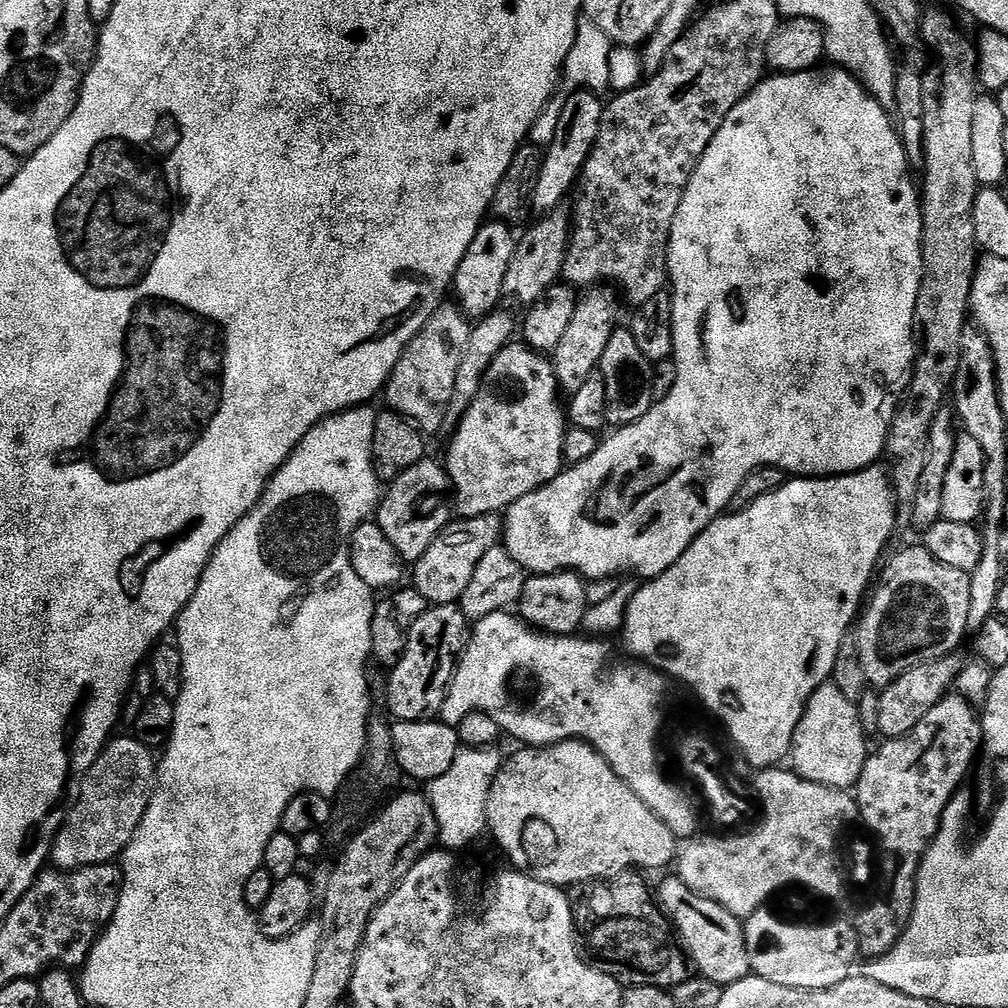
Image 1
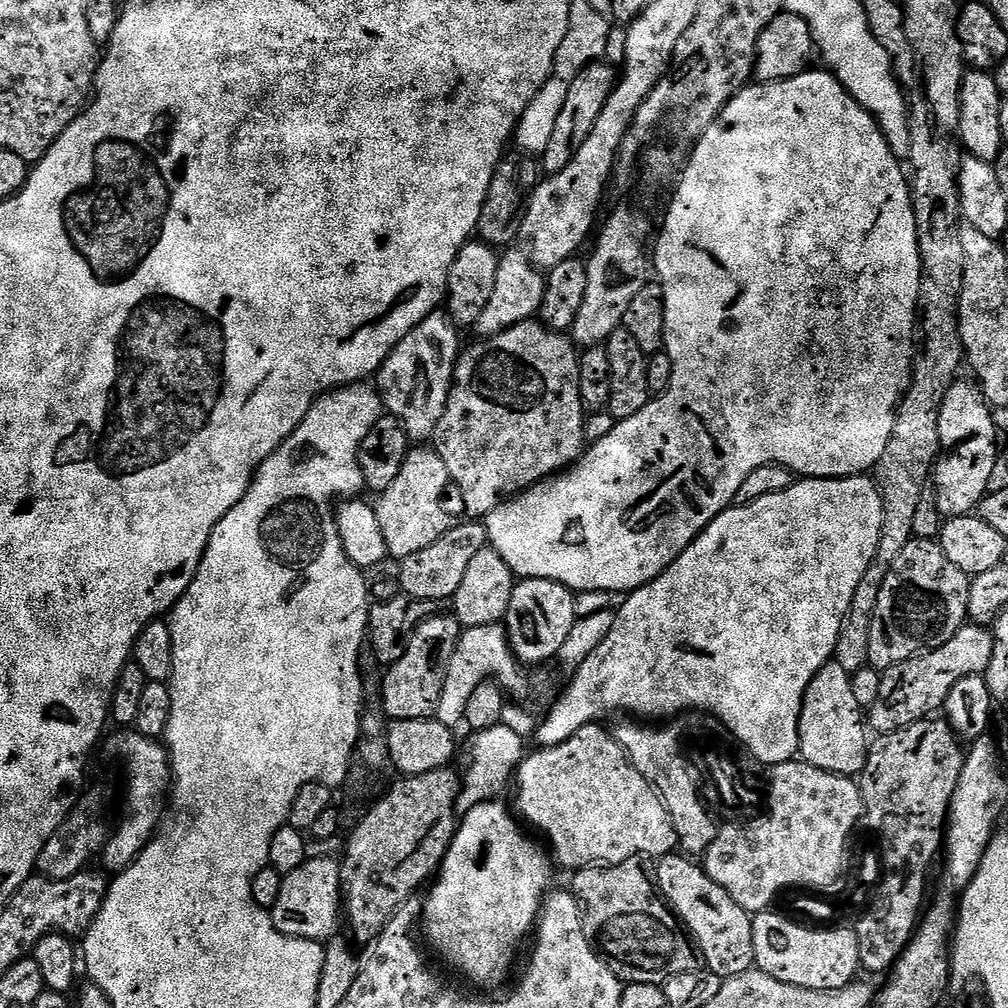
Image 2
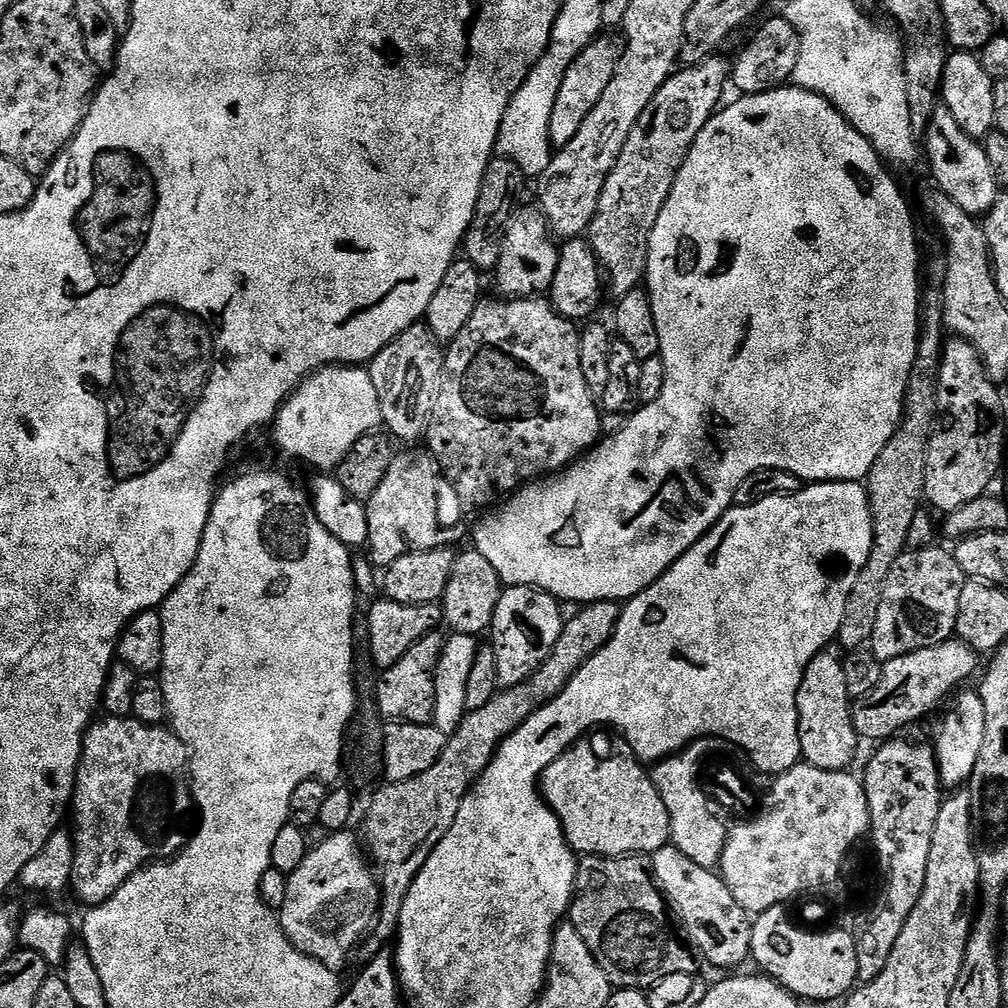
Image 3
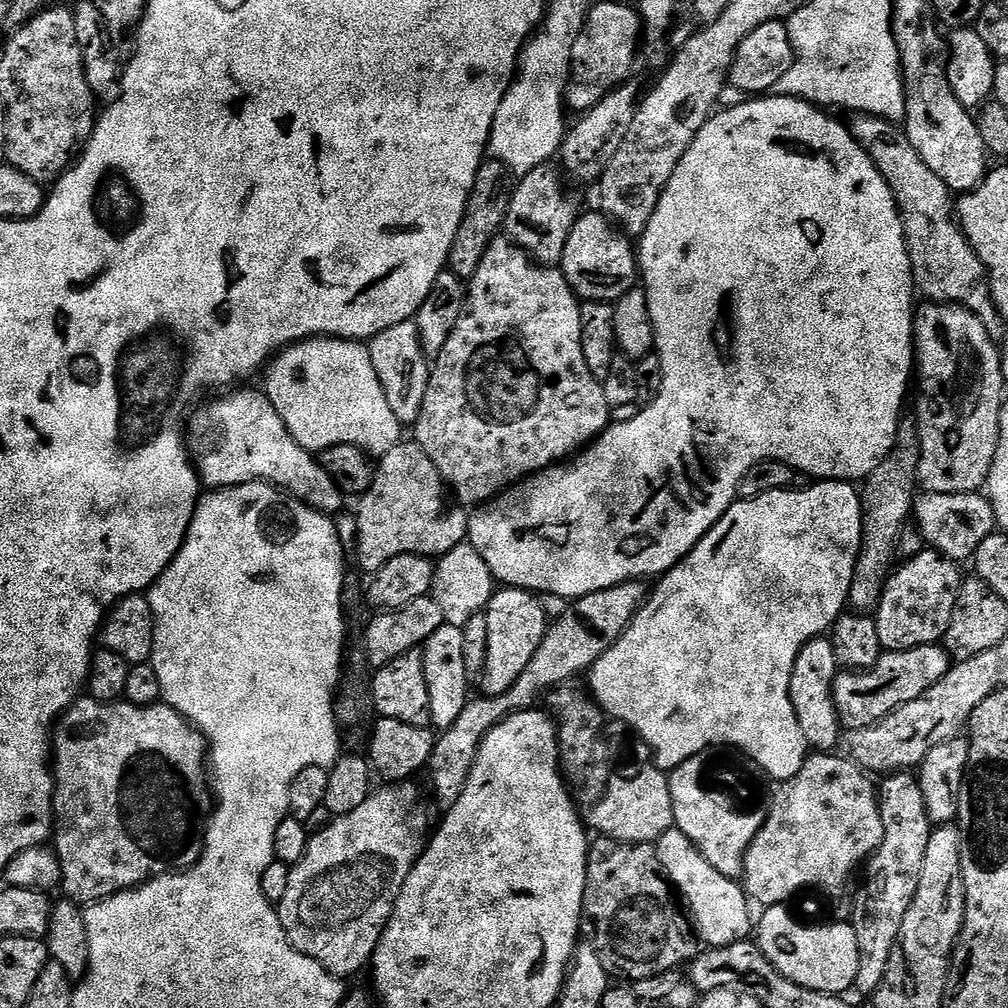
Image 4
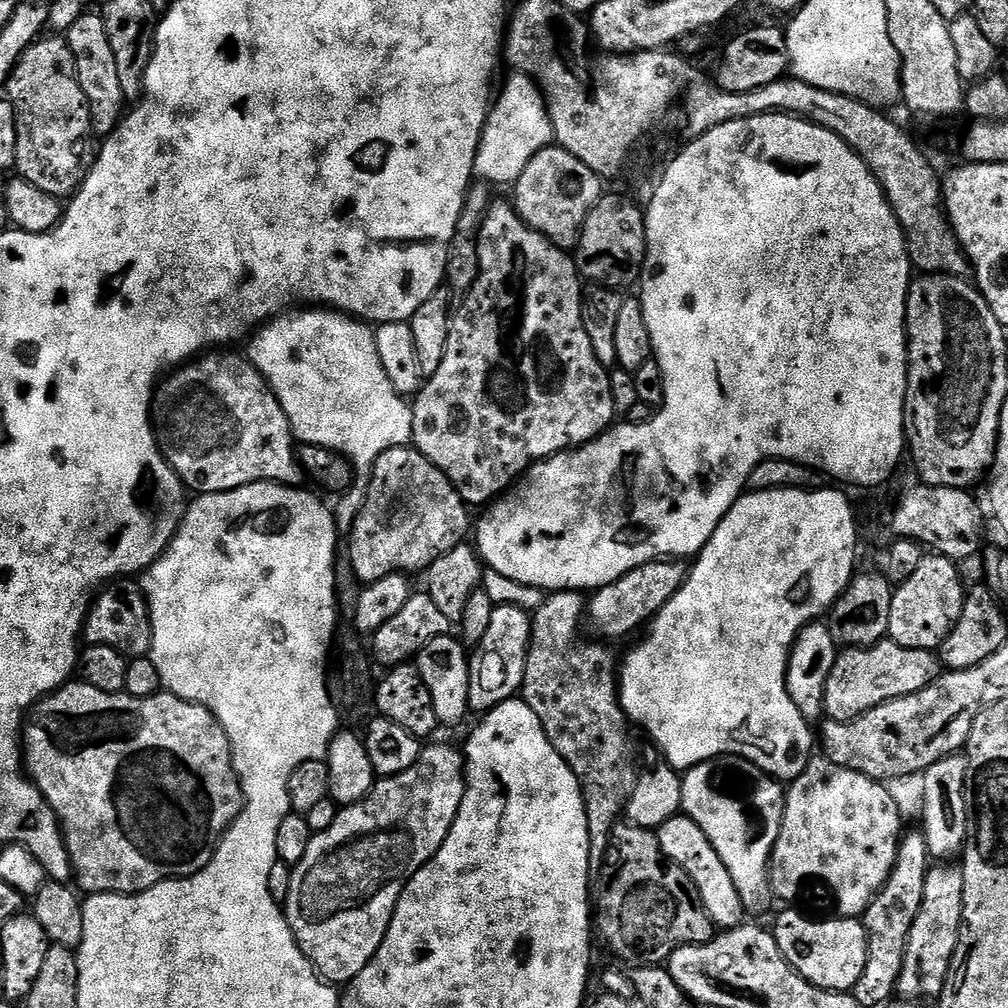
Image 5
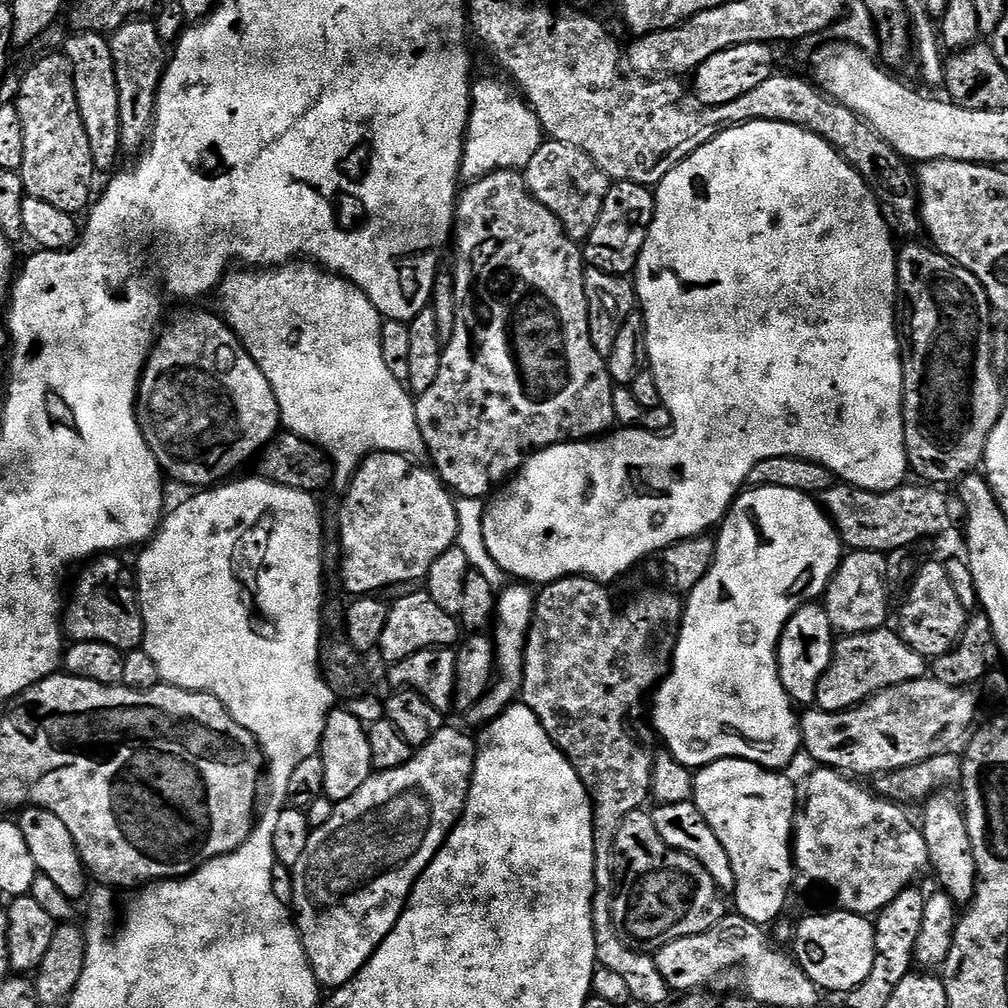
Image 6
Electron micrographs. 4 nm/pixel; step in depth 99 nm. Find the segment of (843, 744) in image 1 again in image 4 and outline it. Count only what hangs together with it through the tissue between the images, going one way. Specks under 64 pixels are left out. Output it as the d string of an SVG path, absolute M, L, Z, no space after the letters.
M817 638L800 652L796 659L794 674L790 680L790 702L794 706L794 714L798 718L798 726L802 726L804 740L809 749L816 754L832 754L842 744L842 729L838 710L834 706L832 683L836 680L838 665L831 639Z

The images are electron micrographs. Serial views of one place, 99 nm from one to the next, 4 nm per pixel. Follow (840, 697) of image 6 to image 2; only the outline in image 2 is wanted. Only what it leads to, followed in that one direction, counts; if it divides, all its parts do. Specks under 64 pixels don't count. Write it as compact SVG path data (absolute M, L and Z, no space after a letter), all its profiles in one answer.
M968 622L958 630L958 634L954 634L954 638L950 638L950 642L922 652L919 656L911 656L906 662L887 669L883 673L882 690L878 690L878 702L874 702L870 710L871 731L876 734L897 732L939 713L955 684L967 676L983 676L993 655L994 638L991 631Z

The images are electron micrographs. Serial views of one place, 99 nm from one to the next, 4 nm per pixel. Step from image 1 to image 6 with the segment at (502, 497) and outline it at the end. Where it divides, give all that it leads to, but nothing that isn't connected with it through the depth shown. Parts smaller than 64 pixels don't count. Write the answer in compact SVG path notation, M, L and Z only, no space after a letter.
M503 168L486 174L480 180L471 181L468 188L459 193L454 217L454 248L456 261L450 265L454 282L454 302L456 303L456 325L450 342L442 348L442 366L438 370L438 379L430 390L419 393L415 401L418 426L422 430L424 447L427 455L432 456L431 467L437 476L448 485L457 497L465 496L475 500L491 497L505 482L519 472L520 467L541 448L550 444L566 444L574 440L586 440L607 433L616 424L614 418L614 398L612 397L612 375L608 373L605 356L594 350L590 338L588 321L588 303L584 285L584 254L581 245L573 240L572 235L562 226L562 222L542 202L530 194L528 184L519 171Z

